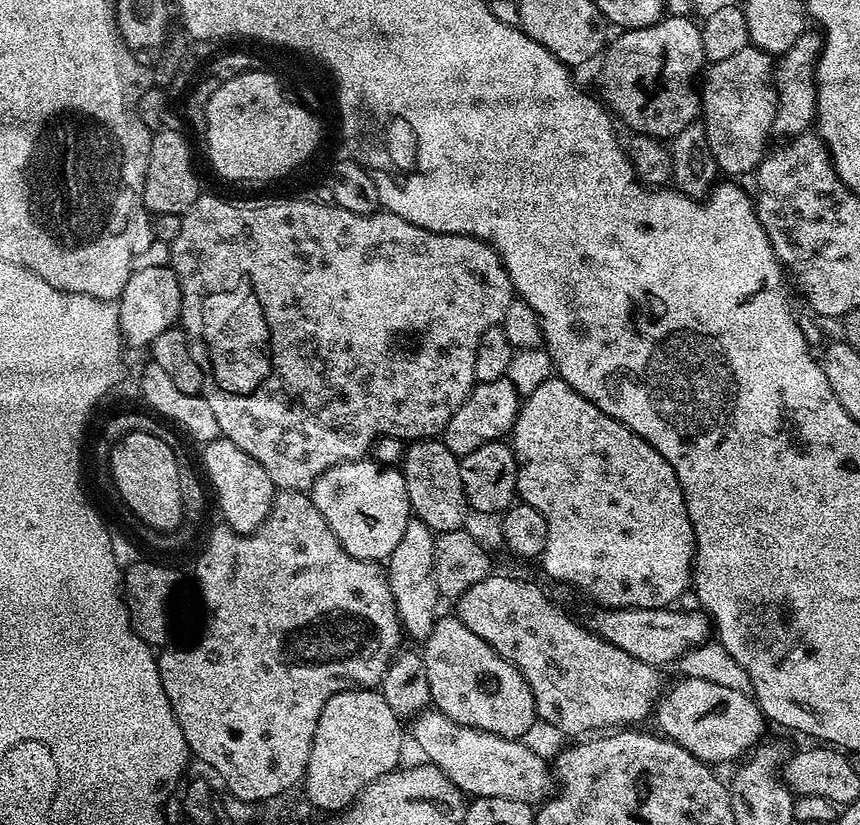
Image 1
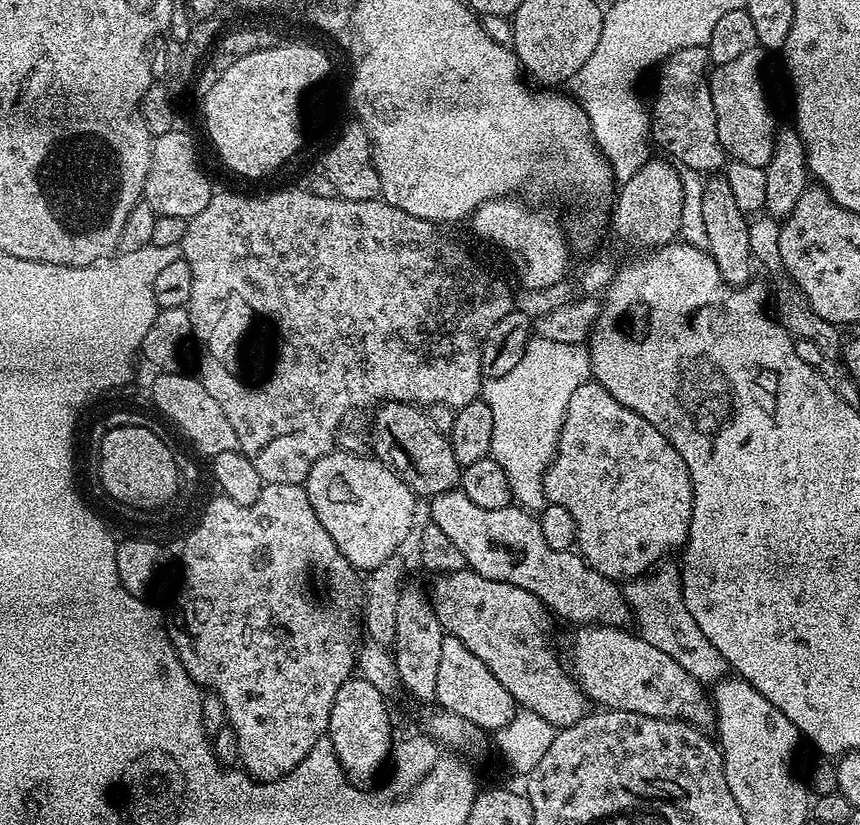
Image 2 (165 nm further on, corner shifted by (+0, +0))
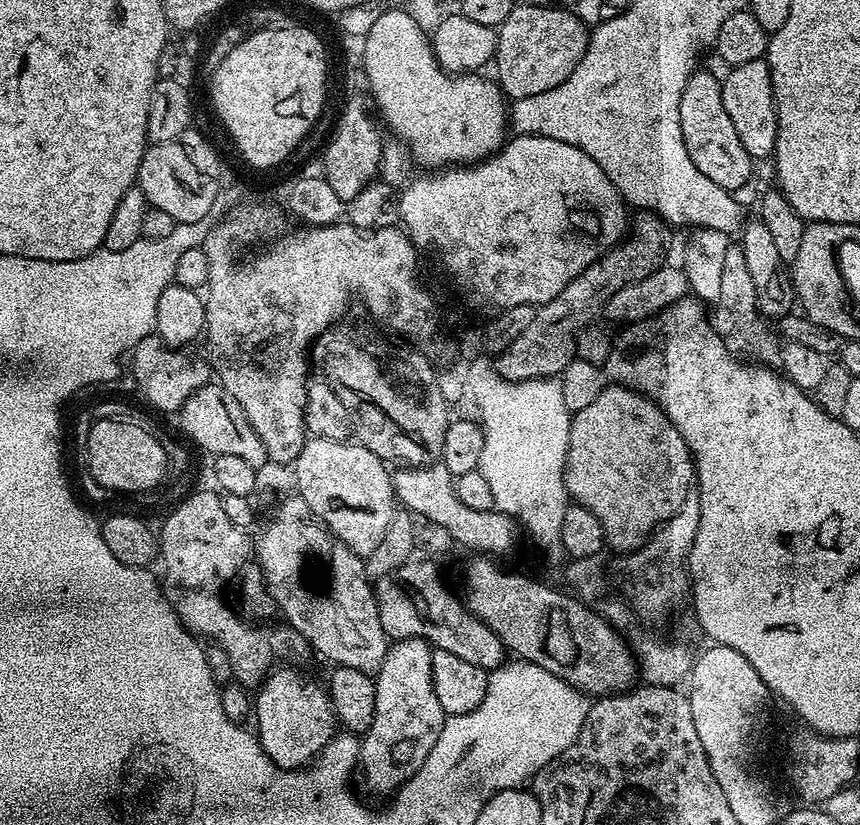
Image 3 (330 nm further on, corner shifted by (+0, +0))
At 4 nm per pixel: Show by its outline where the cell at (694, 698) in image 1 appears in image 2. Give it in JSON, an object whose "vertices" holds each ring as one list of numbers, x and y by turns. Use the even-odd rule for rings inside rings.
{"vertices":[[584,626,579,629,576,636,576,657,570,660,570,668,574,673,574,679,580,685,581,692,593,705,604,710,618,712,633,712,634,714,646,714,663,720,686,720,696,726,710,716,710,704,704,698,701,681,696,680,689,672,682,670,670,654,662,654,658,646,650,646,635,631,624,632,620,626]]}

